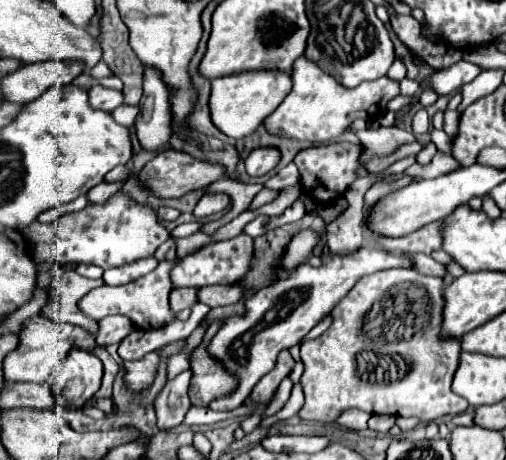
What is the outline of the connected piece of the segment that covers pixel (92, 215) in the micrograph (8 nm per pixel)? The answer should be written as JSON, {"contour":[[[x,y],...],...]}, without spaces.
{"contour":[[[119,191],[105,203],[89,203],[83,211],[61,215],[53,225],[35,221],[27,231],[23,231],[23,235],[29,241],[51,243],[51,267],[59,267],[65,263],[91,263],[101,269],[113,269],[125,263],[153,257],[155,249],[169,237],[169,231],[159,225],[157,213],[149,205],[141,205],[127,193]]]}

